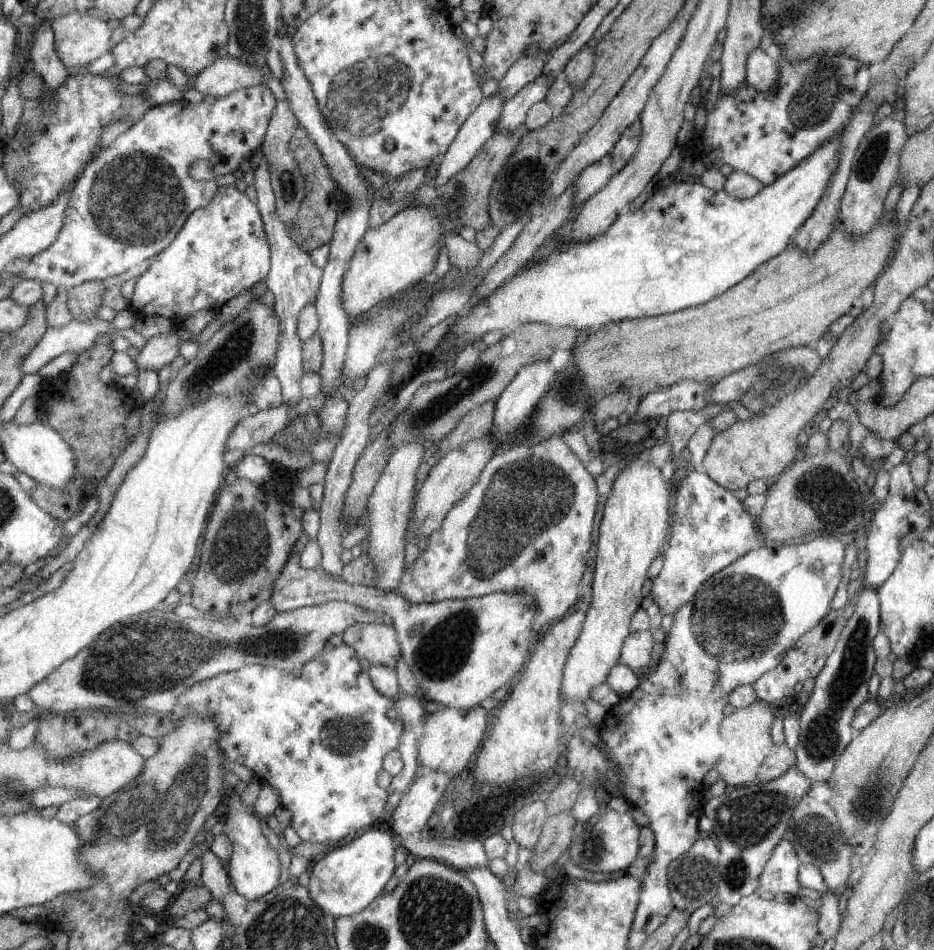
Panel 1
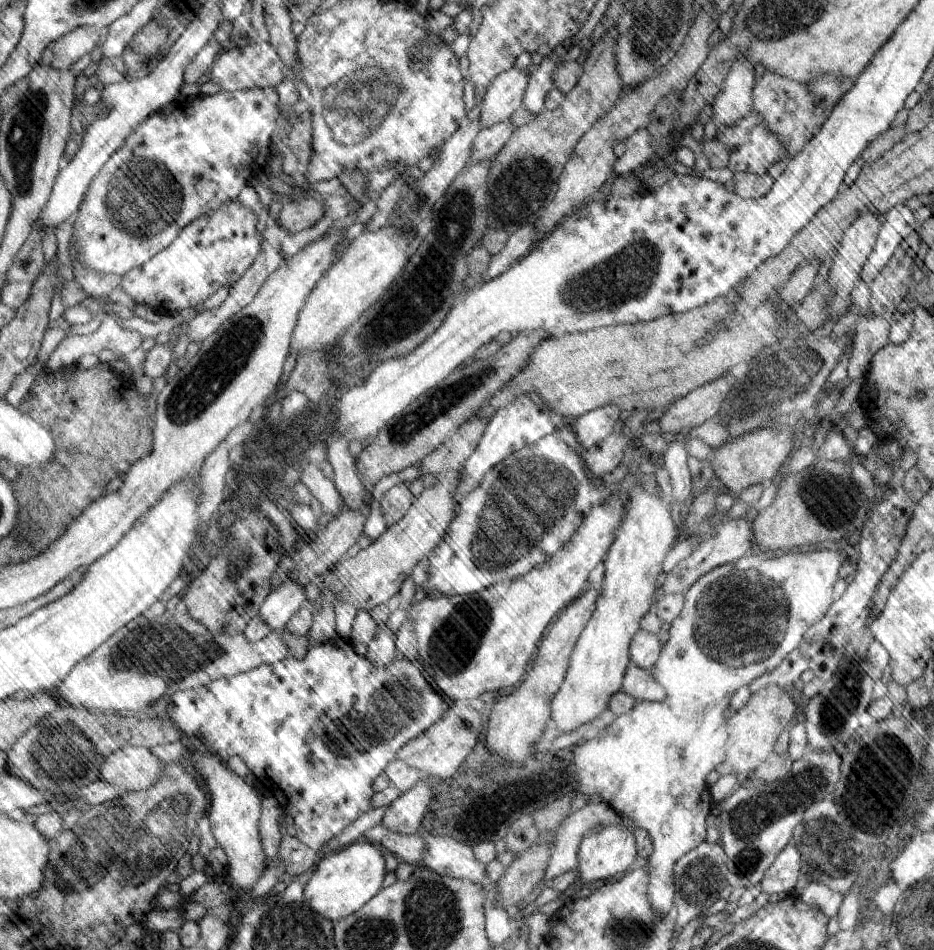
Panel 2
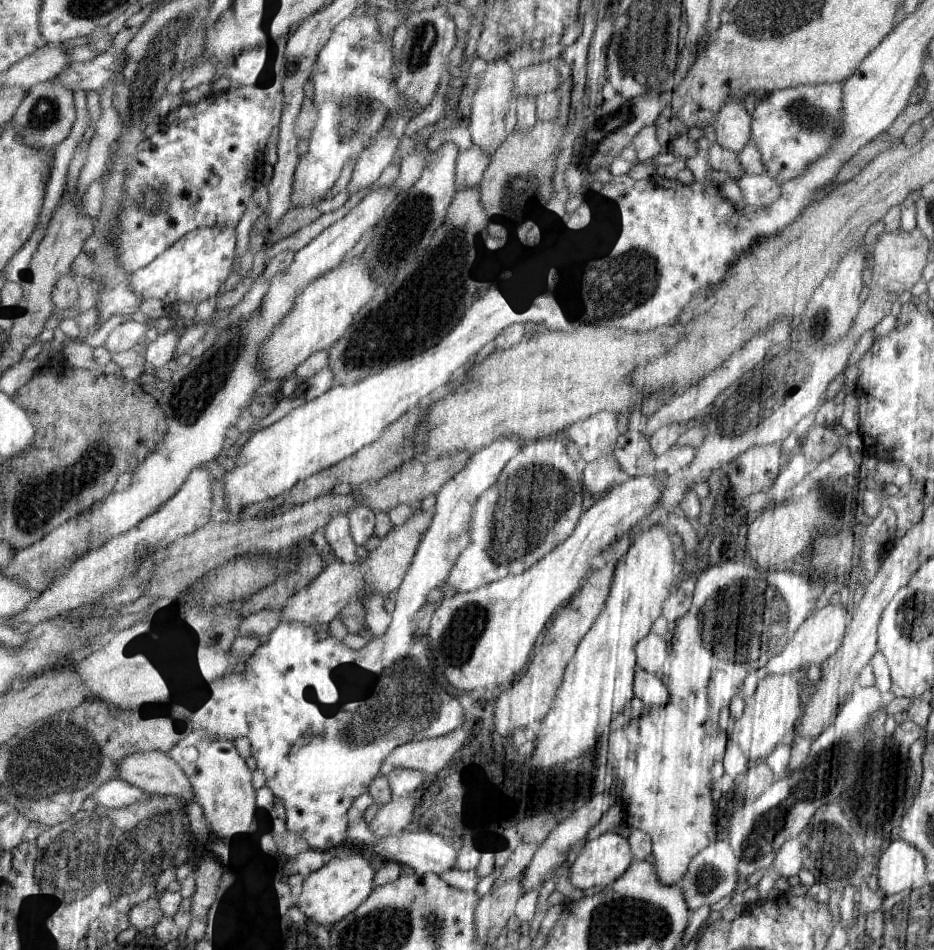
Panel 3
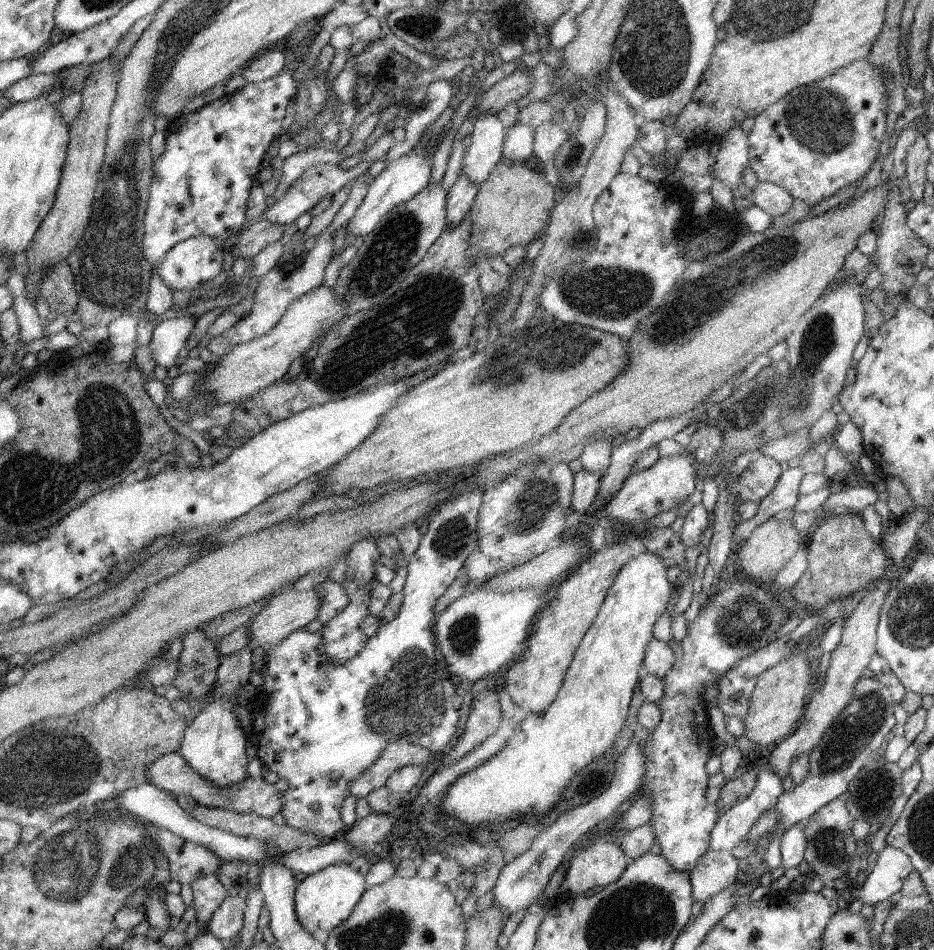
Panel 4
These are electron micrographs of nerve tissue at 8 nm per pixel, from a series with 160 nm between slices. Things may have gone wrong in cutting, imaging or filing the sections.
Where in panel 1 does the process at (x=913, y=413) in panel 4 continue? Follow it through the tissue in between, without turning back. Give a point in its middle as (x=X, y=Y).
(x=916, y=347)

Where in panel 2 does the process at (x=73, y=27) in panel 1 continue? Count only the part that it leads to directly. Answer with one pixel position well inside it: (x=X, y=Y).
(x=85, y=40)

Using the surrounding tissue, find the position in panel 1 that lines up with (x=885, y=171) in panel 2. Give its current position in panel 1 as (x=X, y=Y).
(x=885, y=171)

